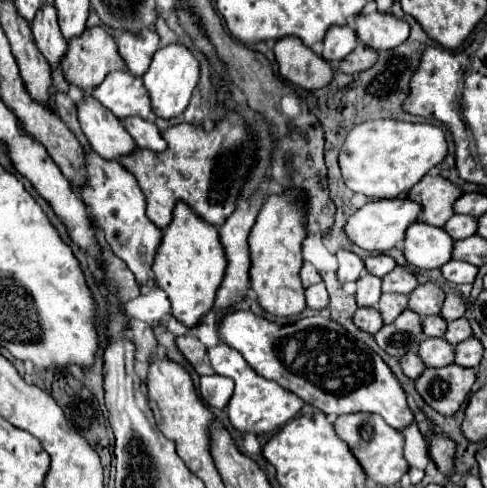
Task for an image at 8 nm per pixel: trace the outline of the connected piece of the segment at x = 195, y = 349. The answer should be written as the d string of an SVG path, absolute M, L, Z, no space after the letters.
M184 334L176 338L176 346L182 352L182 356L192 364L192 368L202 376L202 374L212 374L212 366L206 362L206 346L194 336L194 334Z

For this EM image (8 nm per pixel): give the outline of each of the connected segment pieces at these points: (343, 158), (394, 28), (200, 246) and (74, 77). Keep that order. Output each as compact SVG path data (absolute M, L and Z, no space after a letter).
M368 120L350 130L340 150L340 168L346 186L370 198L382 194L406 194L424 174L438 166L448 154L442 128L434 124L412 124L400 120Z
M372 12L372 14L358 14L356 16L356 36L362 44L368 48L374 48L376 52L382 50L394 50L402 42L406 42L410 34L410 26L396 18L394 14L382 14L382 12Z
M178 202L170 226L164 230L152 270L158 288L168 294L174 318L192 328L194 316L204 316L208 312L208 302L212 302L224 278L226 256L222 244L218 242L218 228L206 224L204 220L194 216L194 212L186 204Z
M86 28L78 38L68 42L68 50L66 50L66 56L62 58L60 68L68 84L76 84L84 90L90 90L102 84L106 74L114 70L126 70L126 64L118 54L114 38L104 28Z

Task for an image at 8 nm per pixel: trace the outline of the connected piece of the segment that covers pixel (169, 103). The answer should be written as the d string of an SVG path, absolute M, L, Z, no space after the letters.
M170 44L160 48L154 58L152 64L148 68L148 72L142 76L146 90L150 92L150 100L152 100L152 112L158 118L174 118L178 114L182 114L190 102L192 90L198 82L198 60L192 56L192 52L180 44Z

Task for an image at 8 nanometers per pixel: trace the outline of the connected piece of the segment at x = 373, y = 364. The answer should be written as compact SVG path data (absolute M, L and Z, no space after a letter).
M236 310L222 318L220 340L238 350L258 374L278 382L324 414L374 412L398 430L414 422L406 394L386 362L330 318L310 316L290 324L278 324L252 312Z

